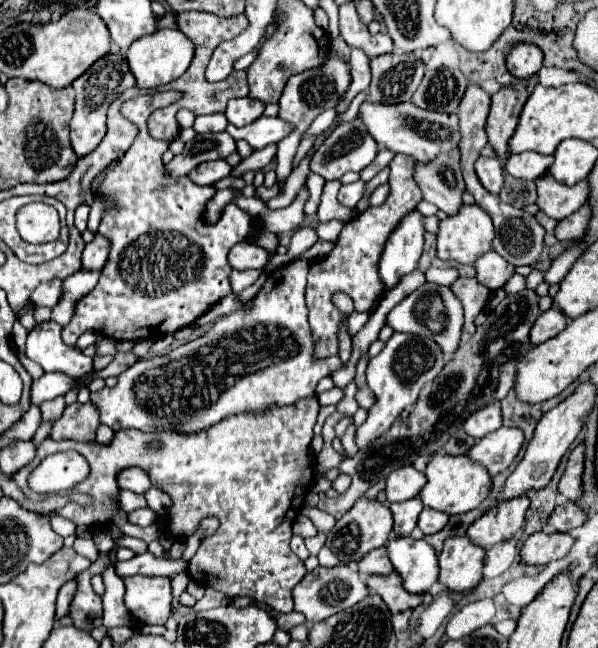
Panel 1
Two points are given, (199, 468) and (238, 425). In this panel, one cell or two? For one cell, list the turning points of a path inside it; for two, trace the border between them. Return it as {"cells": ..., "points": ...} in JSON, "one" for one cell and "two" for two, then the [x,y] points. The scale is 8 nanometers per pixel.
{"cells":"one","points":[[223,451]]}

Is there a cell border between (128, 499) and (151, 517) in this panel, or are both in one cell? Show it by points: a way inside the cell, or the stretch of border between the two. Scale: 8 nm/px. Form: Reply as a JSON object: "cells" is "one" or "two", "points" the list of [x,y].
{"cells":"two","points":[[128,515],[132,511],[138,509],[145,509],[148,507]]}

